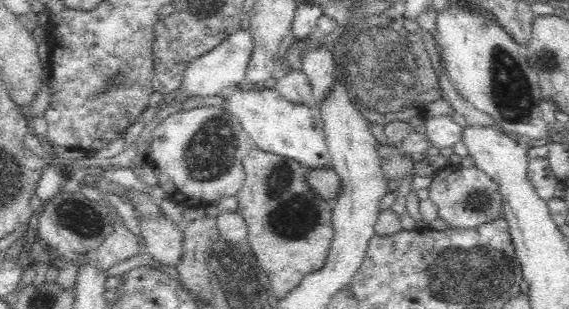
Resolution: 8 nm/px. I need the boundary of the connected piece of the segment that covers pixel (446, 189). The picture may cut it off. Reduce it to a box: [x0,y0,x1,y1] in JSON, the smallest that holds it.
[428,165,505,230]

